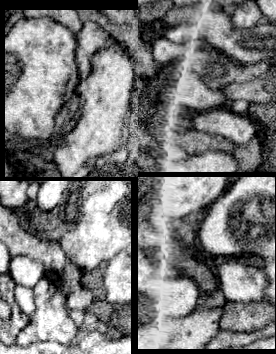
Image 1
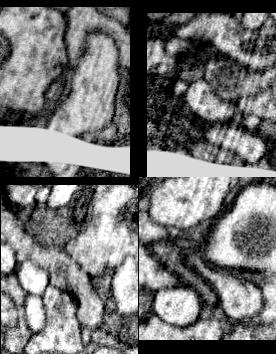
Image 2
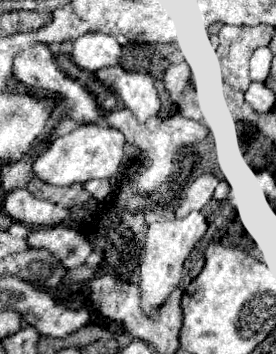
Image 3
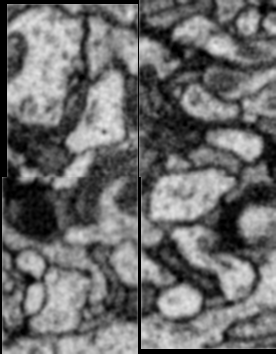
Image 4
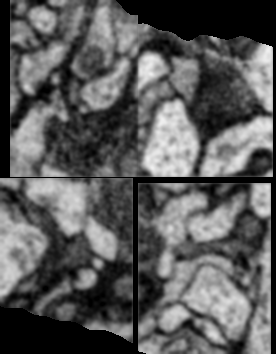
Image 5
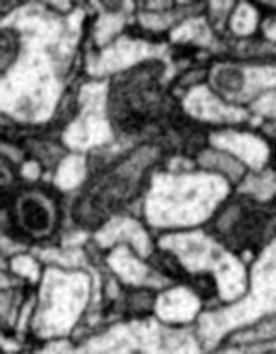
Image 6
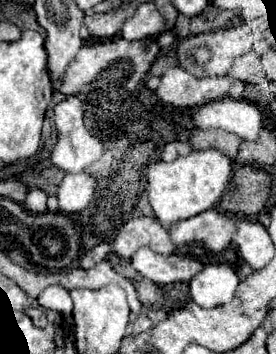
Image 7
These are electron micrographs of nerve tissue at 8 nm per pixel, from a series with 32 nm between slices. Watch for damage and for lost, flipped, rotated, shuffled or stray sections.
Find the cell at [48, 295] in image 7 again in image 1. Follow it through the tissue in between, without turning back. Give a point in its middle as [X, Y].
[25, 272]

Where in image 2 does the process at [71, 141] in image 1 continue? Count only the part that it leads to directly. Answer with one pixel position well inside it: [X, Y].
[90, 105]

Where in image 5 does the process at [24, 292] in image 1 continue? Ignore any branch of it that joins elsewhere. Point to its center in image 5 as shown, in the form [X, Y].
[208, 327]

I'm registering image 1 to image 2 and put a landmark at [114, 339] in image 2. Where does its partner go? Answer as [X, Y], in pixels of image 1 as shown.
[105, 324]

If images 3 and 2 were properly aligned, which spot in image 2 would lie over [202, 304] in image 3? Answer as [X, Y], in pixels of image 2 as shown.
[47, 57]

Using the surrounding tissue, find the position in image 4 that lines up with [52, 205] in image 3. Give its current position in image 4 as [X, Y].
[216, 144]

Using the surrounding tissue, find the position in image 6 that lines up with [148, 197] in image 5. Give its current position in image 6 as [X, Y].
[130, 197]

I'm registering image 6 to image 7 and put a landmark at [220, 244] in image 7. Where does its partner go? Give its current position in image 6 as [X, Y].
[196, 265]

